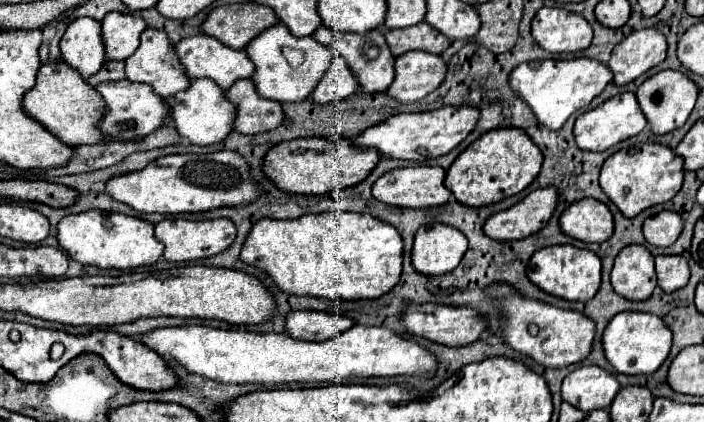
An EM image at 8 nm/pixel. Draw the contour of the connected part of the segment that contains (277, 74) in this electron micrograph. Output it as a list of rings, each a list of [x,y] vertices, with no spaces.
[[[275,24],[255,36],[247,46],[245,52],[249,60],[255,64],[255,72],[251,76],[255,90],[261,98],[275,100],[275,102],[301,102],[305,100],[311,90],[317,86],[323,72],[329,69],[333,54],[328,47],[315,42],[313,38],[297,38],[289,34],[283,24]]]

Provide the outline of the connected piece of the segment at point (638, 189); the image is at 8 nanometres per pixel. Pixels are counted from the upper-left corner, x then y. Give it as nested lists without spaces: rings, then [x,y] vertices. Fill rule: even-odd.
[[[649,142],[611,154],[601,168],[599,186],[623,216],[633,218],[655,204],[671,200],[683,184],[683,174],[683,160],[669,146]]]

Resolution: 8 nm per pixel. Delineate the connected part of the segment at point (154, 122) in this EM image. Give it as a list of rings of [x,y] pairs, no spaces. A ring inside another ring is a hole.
[[[127,80],[101,82],[95,86],[95,90],[101,94],[105,102],[105,114],[97,128],[101,130],[101,134],[105,134],[107,140],[133,140],[135,136],[145,138],[147,134],[163,126],[163,118],[169,112],[165,100],[153,94],[147,84],[133,84]]]

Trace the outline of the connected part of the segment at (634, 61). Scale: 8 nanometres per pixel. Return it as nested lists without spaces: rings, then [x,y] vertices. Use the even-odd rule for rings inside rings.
[[[643,28],[633,32],[623,42],[619,42],[609,60],[609,70],[613,72],[613,84],[625,86],[637,76],[645,74],[667,56],[667,40],[655,28]]]

